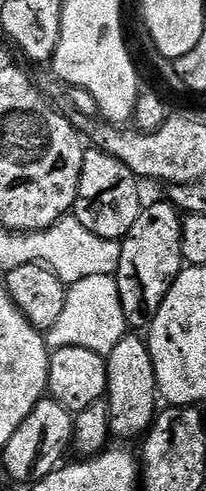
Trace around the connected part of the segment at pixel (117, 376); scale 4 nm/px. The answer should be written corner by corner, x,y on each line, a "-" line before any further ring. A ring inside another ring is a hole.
126,334
108,354
105,369
109,375
107,399
111,414
112,435
122,436
125,440
144,437
153,427
159,411
159,393
155,366
149,353
149,345
137,334
-
158,400
158,404
157,404

